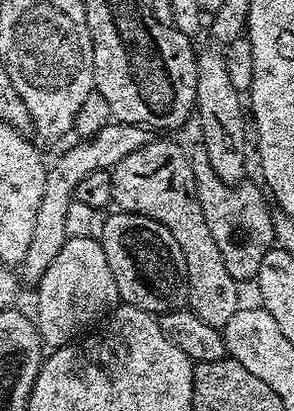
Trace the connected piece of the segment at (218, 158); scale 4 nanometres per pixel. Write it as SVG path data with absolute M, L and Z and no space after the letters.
M217 48L214 49L206 49L203 53L201 50L197 54L198 70L196 71L194 107L196 121L198 117L198 129L202 132L200 147L204 151L208 151L208 163L212 163L212 171L216 171L216 175L220 175L220 179L224 179L224 183L232 185L247 176L248 113L244 108L243 94L232 87L225 56Z

